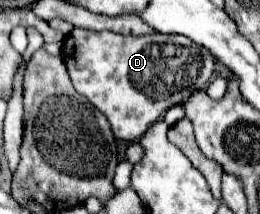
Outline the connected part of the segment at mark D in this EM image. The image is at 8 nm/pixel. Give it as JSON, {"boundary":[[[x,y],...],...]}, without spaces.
{"boundary":[[[75,28],[63,42],[61,56],[67,64],[71,82],[79,94],[83,94],[97,110],[101,110],[111,128],[115,138],[135,142],[139,140],[145,130],[163,118],[171,106],[185,102],[193,92],[203,90],[209,84],[215,62],[205,48],[189,48],[189,44],[175,44],[173,36],[167,34],[153,34],[153,36],[121,36],[115,32],[89,32]]]}

